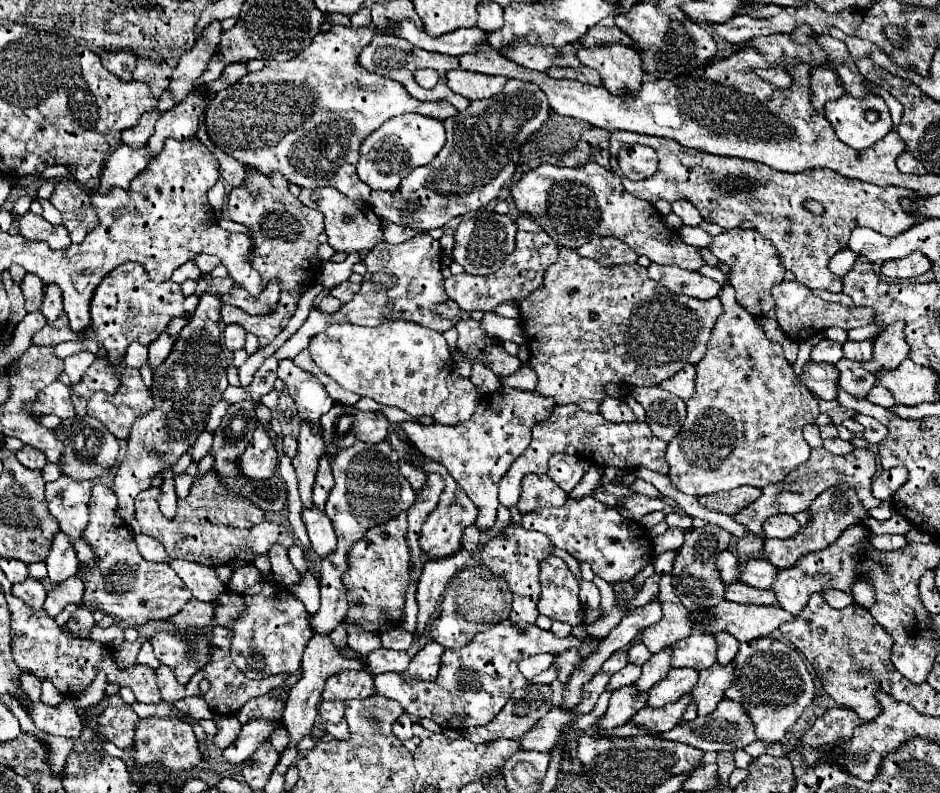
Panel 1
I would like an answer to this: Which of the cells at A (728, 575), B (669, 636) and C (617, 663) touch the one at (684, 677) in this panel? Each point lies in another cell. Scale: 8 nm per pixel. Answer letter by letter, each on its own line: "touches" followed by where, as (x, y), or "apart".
A: apart
B: apart
C: apart

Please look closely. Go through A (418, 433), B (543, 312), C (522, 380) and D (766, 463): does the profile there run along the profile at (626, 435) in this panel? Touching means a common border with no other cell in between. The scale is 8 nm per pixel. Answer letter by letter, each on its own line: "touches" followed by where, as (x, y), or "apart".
A: touches (522, 452)
B: touches (578, 407)
C: apart
D: touches (665, 459)

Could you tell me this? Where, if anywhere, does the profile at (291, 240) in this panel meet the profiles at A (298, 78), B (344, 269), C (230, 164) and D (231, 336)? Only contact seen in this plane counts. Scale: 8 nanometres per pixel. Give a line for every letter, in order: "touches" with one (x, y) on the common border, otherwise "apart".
A: touches (267, 175)
B: touches (320, 271)
C: touches (245, 179)
D: touches (243, 328)

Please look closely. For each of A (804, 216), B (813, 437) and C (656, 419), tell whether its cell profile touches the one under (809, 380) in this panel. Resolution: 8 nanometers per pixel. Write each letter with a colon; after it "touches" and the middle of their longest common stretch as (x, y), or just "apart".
A: apart
B: apart
C: apart

